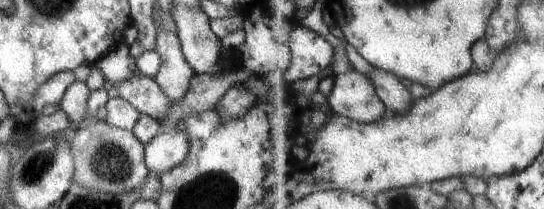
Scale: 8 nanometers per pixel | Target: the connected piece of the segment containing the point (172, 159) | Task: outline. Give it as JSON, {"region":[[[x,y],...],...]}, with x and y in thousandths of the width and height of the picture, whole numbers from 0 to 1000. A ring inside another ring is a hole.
{"region":[[[322,612],[290,636],[265,694],[265,775],[272,823],[294,842],[338,775],[338,756],[346,746],[346,670],[346,651],[335,622]]]}

